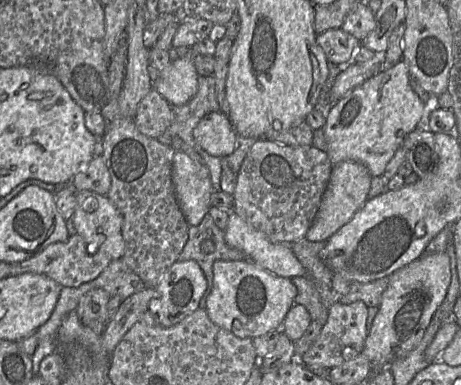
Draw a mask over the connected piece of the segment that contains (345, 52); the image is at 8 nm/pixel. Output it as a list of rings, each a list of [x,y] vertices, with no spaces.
[[[341,28],[329,29],[316,36],[317,44],[323,49],[327,61],[336,65],[346,63],[361,46],[361,41]]]

